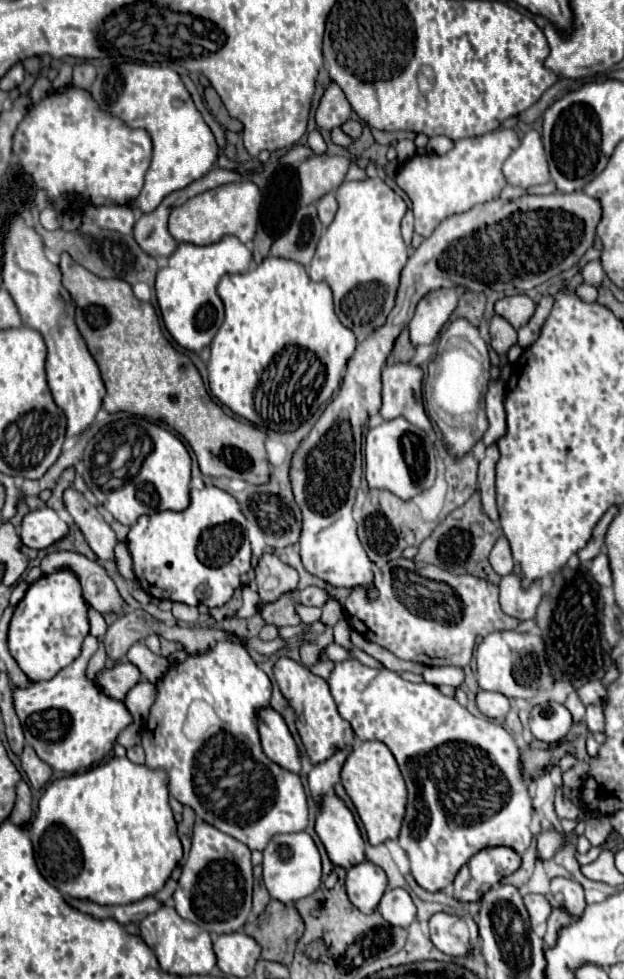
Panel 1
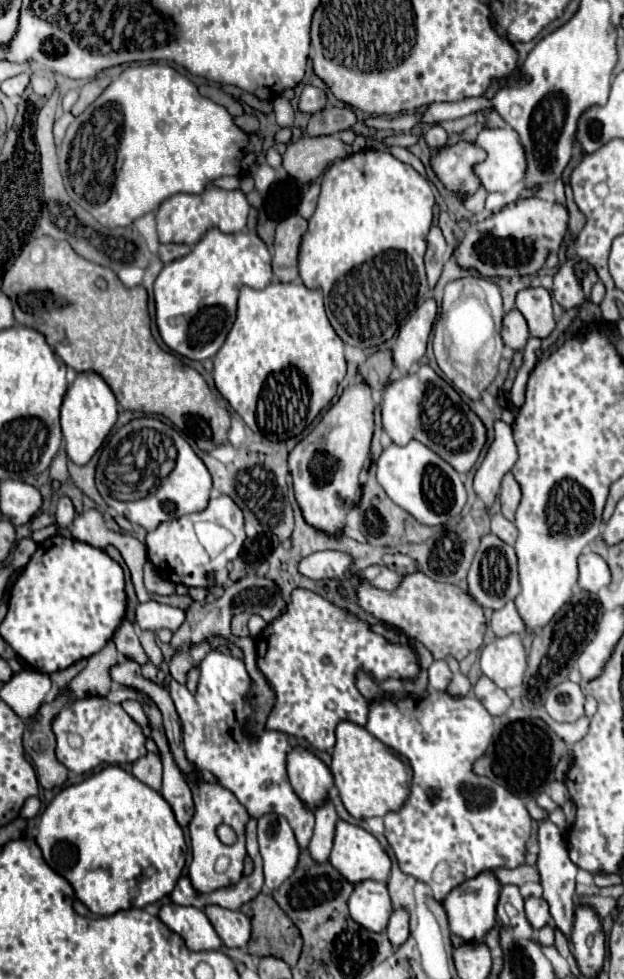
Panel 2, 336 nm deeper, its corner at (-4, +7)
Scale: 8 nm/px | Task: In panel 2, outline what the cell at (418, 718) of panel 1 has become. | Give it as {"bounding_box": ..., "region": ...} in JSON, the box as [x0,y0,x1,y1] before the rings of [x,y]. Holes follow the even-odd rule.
{"bounding_box":[366,690,532,900],"region":[[[438,690],[436,694],[426,696],[386,696],[380,702],[370,704],[366,730],[405,757],[412,768],[412,786],[408,800],[400,810],[388,812],[384,816],[384,836],[388,838],[404,874],[410,874],[428,884],[434,892],[434,898],[442,900],[452,888],[460,886],[464,880],[476,878],[484,870],[492,872],[496,868],[518,868],[520,864],[524,864],[526,840],[530,838],[532,828],[532,818],[524,802],[496,782],[472,772],[472,762],[484,754],[494,732],[492,716],[480,704],[480,700],[468,696],[456,698]],[[440,864],[448,864],[448,868],[446,874],[438,880],[434,872]]]}

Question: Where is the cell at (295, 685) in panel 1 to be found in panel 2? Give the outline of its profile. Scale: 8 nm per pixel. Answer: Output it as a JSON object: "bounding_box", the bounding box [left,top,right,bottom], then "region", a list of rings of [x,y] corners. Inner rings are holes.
{"bounding_box":[256,588,420,750],"region":[[[296,588],[292,592],[290,602],[286,604],[286,610],[256,636],[256,654],[258,654],[258,668],[266,676],[276,696],[274,708],[266,720],[266,730],[306,738],[316,750],[334,748],[334,728],[338,722],[350,720],[354,724],[366,726],[370,702],[356,688],[358,670],[372,674],[374,680],[386,678],[414,680],[420,672],[418,656],[408,644],[388,642],[384,636],[372,632],[368,622],[360,620],[358,616],[346,612],[344,608],[338,608],[326,598],[304,588]]]}

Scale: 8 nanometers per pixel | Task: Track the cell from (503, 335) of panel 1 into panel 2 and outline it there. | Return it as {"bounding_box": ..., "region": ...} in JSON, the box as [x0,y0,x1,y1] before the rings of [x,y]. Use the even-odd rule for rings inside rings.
{"bounding_box":[502,308,530,350],"region":[[[514,308],[512,312],[508,312],[504,316],[504,326],[502,326],[502,340],[506,346],[510,346],[512,350],[522,350],[528,342],[530,334],[528,334],[528,324],[526,318]]]}

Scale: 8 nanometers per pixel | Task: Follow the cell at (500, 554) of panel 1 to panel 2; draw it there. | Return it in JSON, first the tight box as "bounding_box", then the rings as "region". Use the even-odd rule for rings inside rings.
{"bounding_box":[492,514,518,544],"region":[[[492,514],[492,532],[508,544],[514,544],[518,534],[516,526],[510,520],[506,520],[502,514]]]}

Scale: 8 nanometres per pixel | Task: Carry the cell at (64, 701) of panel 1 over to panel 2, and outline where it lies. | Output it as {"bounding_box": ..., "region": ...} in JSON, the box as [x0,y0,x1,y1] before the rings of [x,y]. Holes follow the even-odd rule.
{"bounding_box":[52,698,148,774],"region":[[[84,698],[62,708],[52,728],[56,734],[56,758],[76,774],[90,772],[100,764],[126,766],[148,754],[148,738],[140,724],[134,722],[120,704],[112,704],[106,698]]]}

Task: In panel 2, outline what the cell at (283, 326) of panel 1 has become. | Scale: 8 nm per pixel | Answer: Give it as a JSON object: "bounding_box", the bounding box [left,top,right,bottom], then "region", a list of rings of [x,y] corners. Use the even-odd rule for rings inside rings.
{"bounding_box":[214,282,346,442],"region":[[[272,282],[264,290],[244,286],[238,298],[238,316],[232,330],[226,336],[224,346],[214,356],[214,382],[218,392],[228,404],[242,416],[252,432],[262,434],[266,440],[284,442],[290,440],[324,410],[334,398],[338,384],[346,376],[344,344],[332,330],[320,290],[308,290],[302,282]]]}

